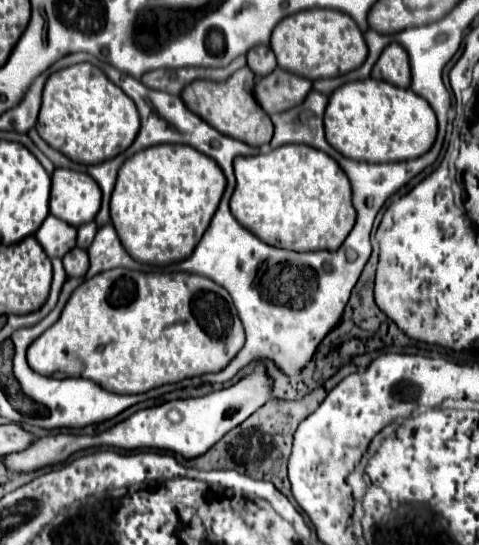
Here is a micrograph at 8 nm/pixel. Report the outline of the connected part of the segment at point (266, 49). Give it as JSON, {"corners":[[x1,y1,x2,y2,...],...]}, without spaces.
{"corners":[[264,44,254,46,248,52,248,66,256,74,256,78,268,76,276,68,276,56,274,56,272,48,270,46,264,46]]}

